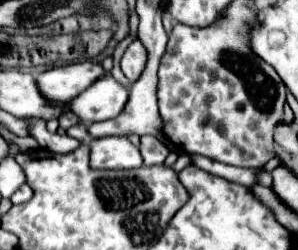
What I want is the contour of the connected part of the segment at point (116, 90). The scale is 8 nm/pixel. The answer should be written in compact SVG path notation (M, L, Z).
M104 74L104 78L92 82L88 90L68 100L68 106L80 118L80 122L92 124L116 118L124 110L126 100L128 100L128 90L120 86L110 74Z

